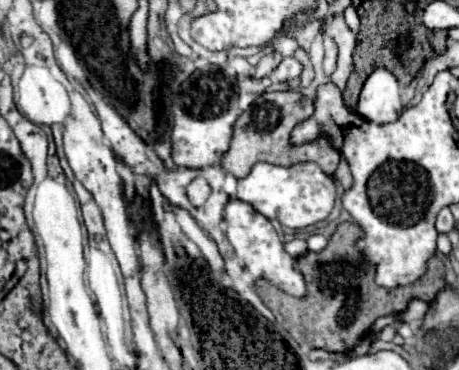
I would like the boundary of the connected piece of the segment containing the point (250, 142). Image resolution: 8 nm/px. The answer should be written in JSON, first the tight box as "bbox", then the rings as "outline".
{"bbox":[222,90,340,178],"outline":[[[288,90],[288,92],[262,94],[260,98],[256,98],[252,108],[236,120],[230,148],[222,158],[224,170],[234,174],[236,178],[244,178],[256,162],[270,162],[270,164],[290,166],[290,164],[296,164],[296,162],[302,162],[302,160],[312,160],[312,162],[320,164],[320,168],[326,174],[334,174],[334,170],[338,166],[338,160],[340,160],[340,152],[332,146],[332,142],[328,138],[322,136],[322,138],[312,140],[308,144],[290,144],[292,130],[300,122],[308,120],[312,114],[314,114],[314,100],[300,94],[300,92],[290,92]]]}

